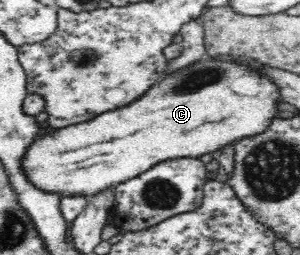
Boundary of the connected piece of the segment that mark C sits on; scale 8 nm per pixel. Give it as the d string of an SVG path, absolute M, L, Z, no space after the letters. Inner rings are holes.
M205 57L161 76L144 96L124 108L108 110L88 122L70 124L34 140L22 158L22 168L28 180L42 192L58 196L80 194L88 198L135 179L157 164L178 159L176 156L197 158L200 154L210 154L228 144L236 144L242 138L262 135L280 117L282 104L282 88L274 76L266 73L264 65L258 67L240 57Z

